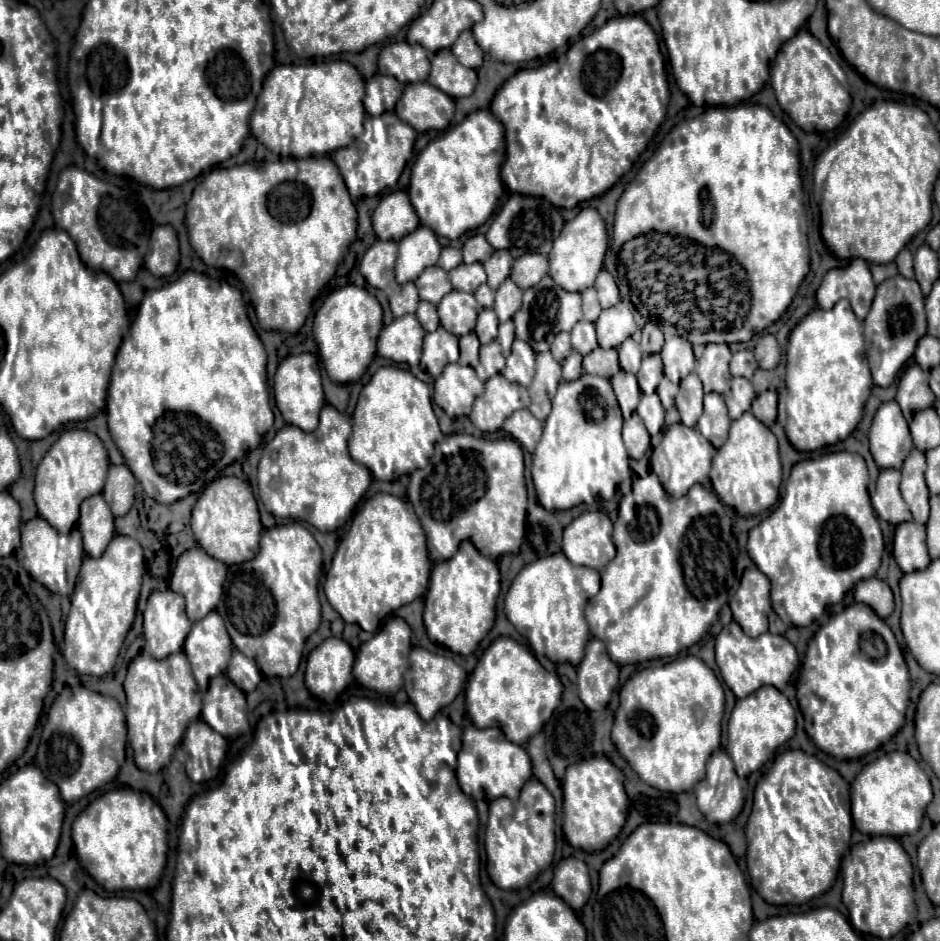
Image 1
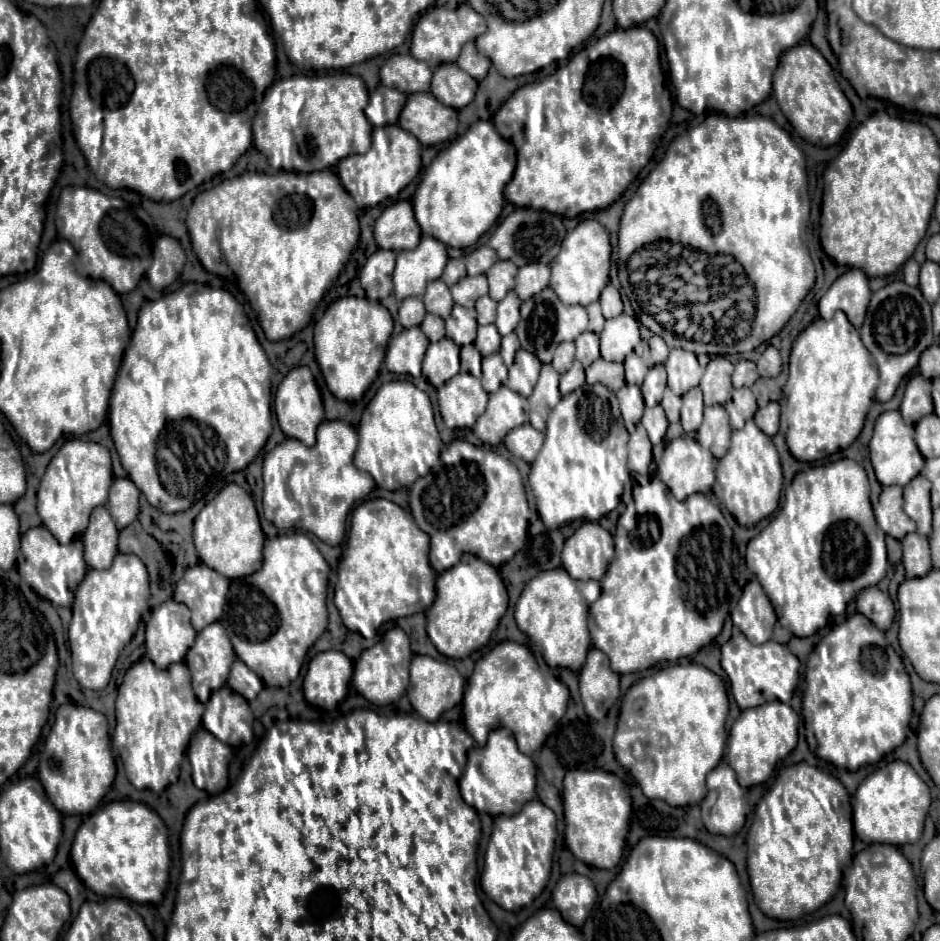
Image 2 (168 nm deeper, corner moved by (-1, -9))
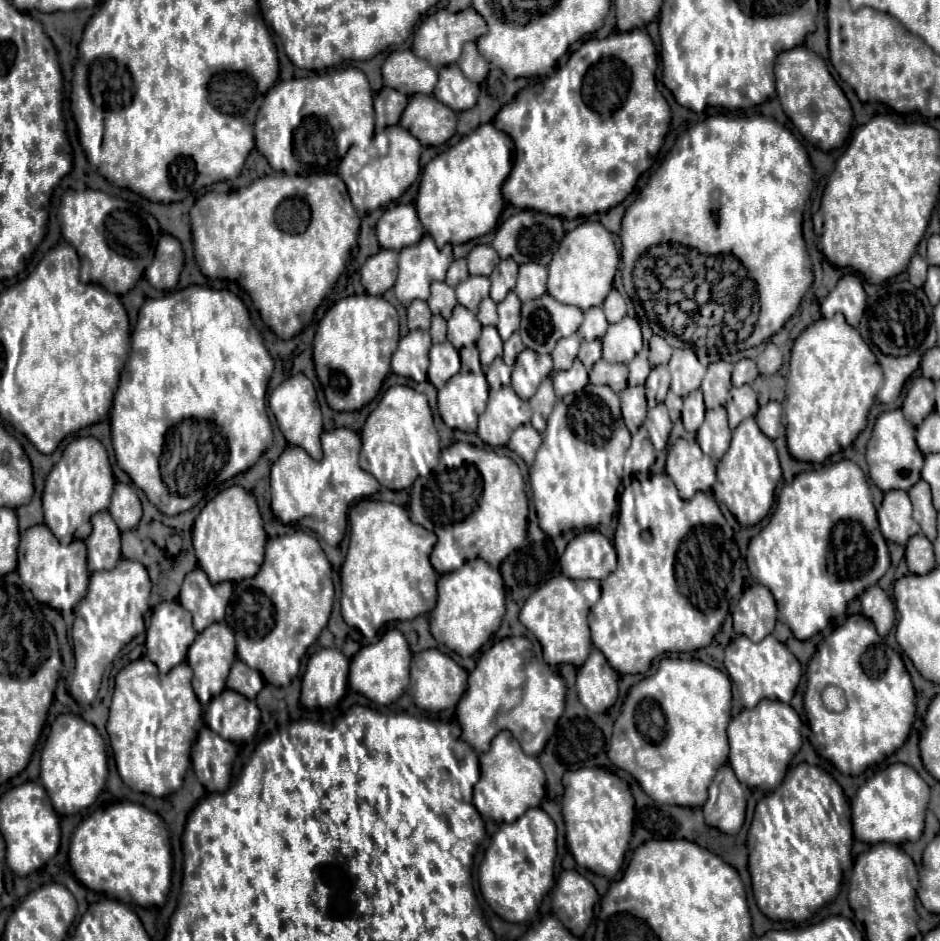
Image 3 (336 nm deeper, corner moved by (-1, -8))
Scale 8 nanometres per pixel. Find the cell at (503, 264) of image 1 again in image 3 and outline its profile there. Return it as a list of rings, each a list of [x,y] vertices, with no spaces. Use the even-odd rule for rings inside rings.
[[[501,260],[499,266],[493,270],[493,274],[489,276],[489,280],[491,280],[491,300],[501,302],[507,296],[507,292],[511,292],[515,288],[517,262]]]

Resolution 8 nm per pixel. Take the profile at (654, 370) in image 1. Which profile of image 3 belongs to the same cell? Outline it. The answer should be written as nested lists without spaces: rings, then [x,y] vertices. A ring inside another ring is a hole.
[[[655,366],[645,382],[649,408],[655,408],[657,404],[661,404],[665,400],[667,390],[669,390],[669,370],[665,366]]]

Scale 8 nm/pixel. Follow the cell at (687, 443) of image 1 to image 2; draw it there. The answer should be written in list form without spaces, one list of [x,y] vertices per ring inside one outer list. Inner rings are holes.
[[[677,437],[669,441],[669,445],[665,447],[661,457],[661,469],[657,469],[657,475],[661,481],[667,483],[667,487],[679,501],[685,501],[693,493],[711,495],[711,485],[715,483],[715,463],[717,459],[707,449],[703,449],[695,439]]]

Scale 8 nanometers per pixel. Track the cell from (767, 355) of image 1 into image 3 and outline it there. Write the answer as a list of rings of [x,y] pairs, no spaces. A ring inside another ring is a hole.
[[[769,342],[763,350],[763,354],[757,358],[757,368],[763,376],[771,376],[781,368],[781,362],[783,362],[783,356],[781,356],[779,348],[773,342]]]

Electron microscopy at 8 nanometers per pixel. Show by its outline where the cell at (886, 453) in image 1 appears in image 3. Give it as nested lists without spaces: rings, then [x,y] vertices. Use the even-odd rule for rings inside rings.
[[[901,410],[883,412],[875,420],[871,440],[867,444],[867,464],[869,464],[871,480],[883,492],[895,490],[895,488],[909,490],[921,478],[923,454],[919,452],[919,448],[915,444],[915,426],[905,420]]]

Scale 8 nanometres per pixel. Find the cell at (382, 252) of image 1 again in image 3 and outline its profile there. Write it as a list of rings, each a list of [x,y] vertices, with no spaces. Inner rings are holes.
[[[379,250],[375,256],[367,258],[361,268],[361,284],[367,294],[381,296],[393,288],[397,278],[397,256],[399,254],[393,250]]]

